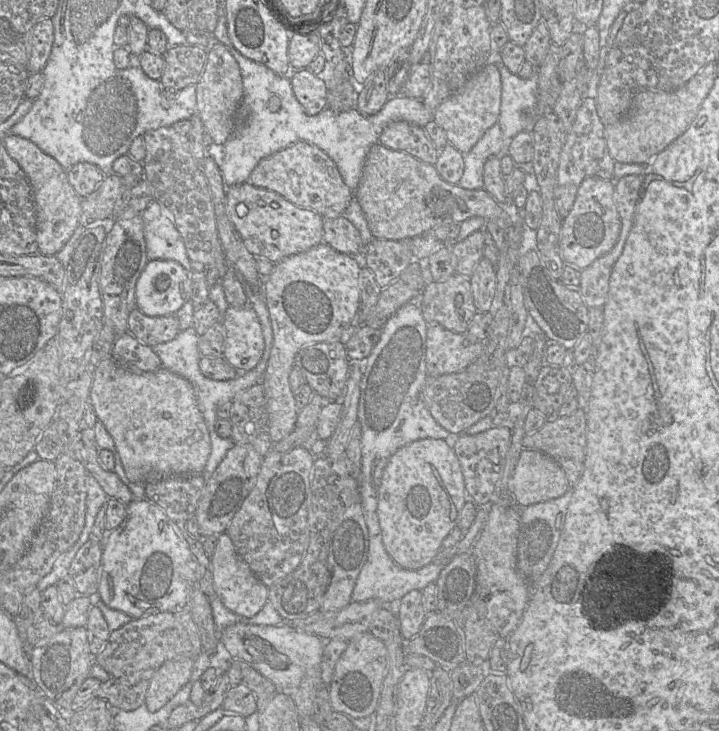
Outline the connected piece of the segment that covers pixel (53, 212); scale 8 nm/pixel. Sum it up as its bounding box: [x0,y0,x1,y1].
[1,133,82,256]

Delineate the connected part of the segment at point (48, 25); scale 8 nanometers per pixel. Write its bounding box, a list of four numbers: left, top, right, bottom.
[26,19,54,73]

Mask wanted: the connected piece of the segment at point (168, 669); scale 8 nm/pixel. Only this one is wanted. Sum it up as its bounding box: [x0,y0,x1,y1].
[145,660,194,712]

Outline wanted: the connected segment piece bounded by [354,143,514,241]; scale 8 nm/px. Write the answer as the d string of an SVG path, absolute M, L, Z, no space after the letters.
M379 143L367 154L354 198L363 210L372 236L377 239L411 239L432 232L438 226L461 224L472 217L493 221L503 231L514 225L506 210L484 188L468 190L449 184L439 176L435 165Z

